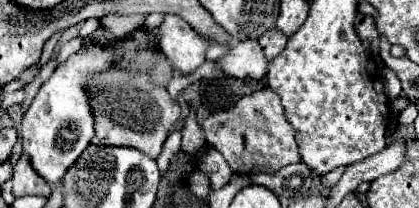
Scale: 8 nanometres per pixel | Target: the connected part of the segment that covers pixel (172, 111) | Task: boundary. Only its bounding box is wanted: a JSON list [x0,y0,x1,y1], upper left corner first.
[89,50,181,158]

